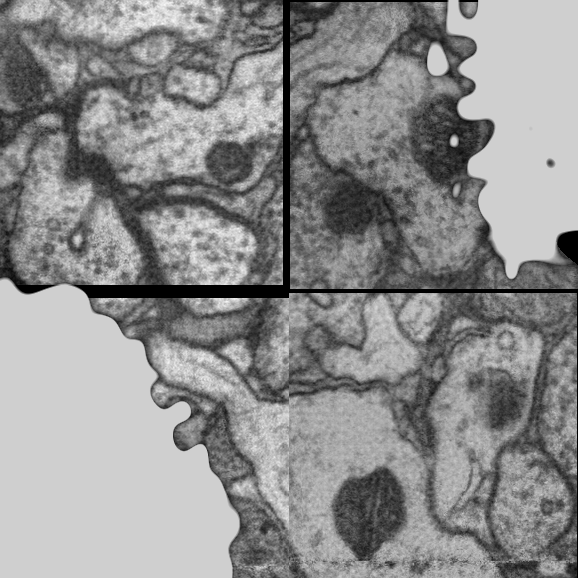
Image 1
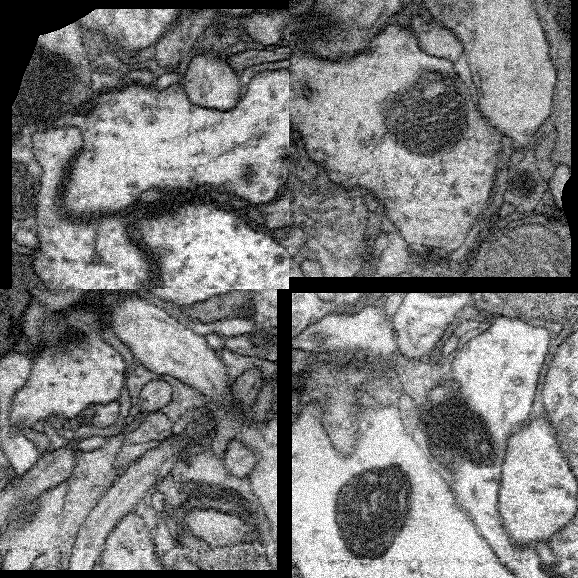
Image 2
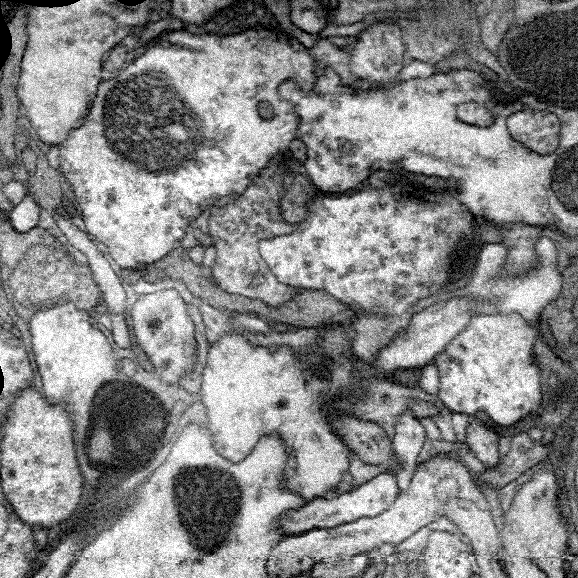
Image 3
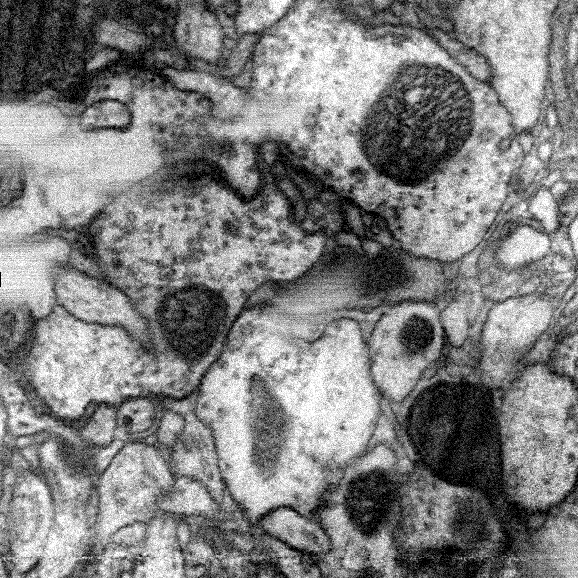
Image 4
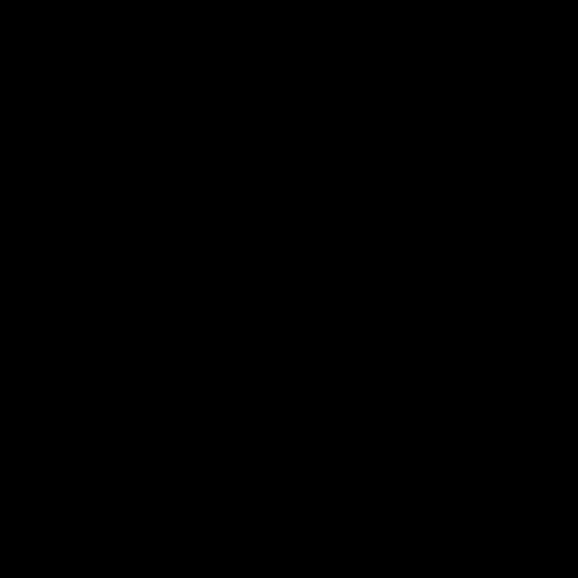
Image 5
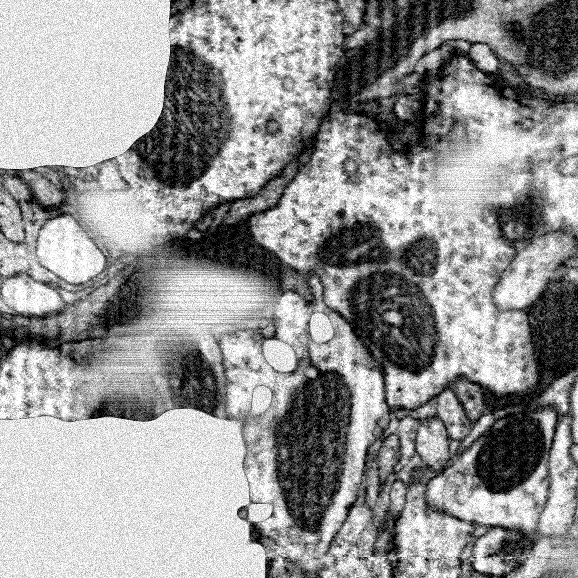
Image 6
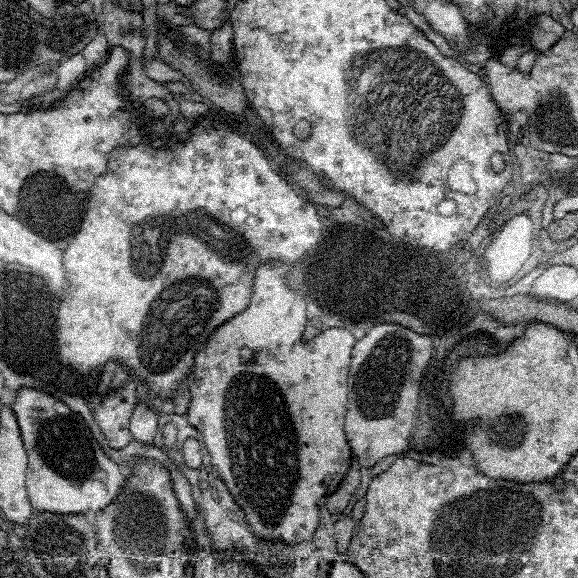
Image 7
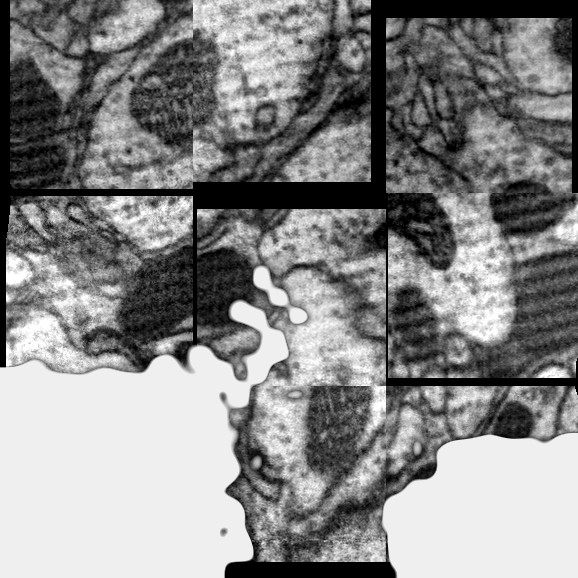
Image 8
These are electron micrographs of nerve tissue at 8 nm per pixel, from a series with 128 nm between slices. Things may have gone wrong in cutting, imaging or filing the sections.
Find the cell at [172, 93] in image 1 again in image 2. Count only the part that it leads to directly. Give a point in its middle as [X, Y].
[211, 84]

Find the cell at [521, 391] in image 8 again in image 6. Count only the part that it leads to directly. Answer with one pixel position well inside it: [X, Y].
[501, 481]

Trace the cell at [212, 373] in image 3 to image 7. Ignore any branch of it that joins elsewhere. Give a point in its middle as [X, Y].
[271, 409]

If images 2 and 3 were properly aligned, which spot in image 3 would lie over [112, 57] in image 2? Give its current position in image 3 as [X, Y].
[477, 48]

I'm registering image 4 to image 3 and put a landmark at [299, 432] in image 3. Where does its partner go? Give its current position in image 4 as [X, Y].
[278, 432]

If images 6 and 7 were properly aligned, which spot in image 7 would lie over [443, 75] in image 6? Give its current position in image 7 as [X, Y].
[134, 75]

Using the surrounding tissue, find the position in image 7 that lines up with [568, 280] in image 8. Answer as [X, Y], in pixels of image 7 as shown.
[12, 288]

